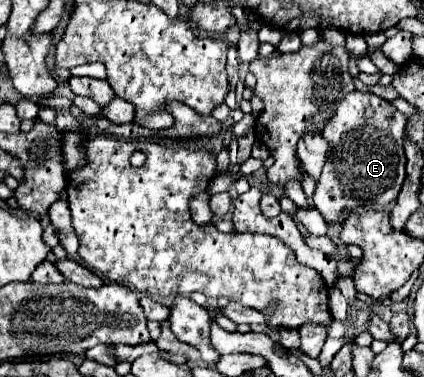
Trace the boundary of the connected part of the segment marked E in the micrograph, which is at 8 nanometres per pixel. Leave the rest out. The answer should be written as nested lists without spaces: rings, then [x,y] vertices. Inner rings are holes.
[[[353,90],[339,104],[323,130],[323,136],[329,142],[329,152],[313,196],[315,208],[329,226],[335,224],[345,210],[373,204],[385,208],[397,198],[405,170],[405,124],[407,118],[391,102],[373,92]]]

